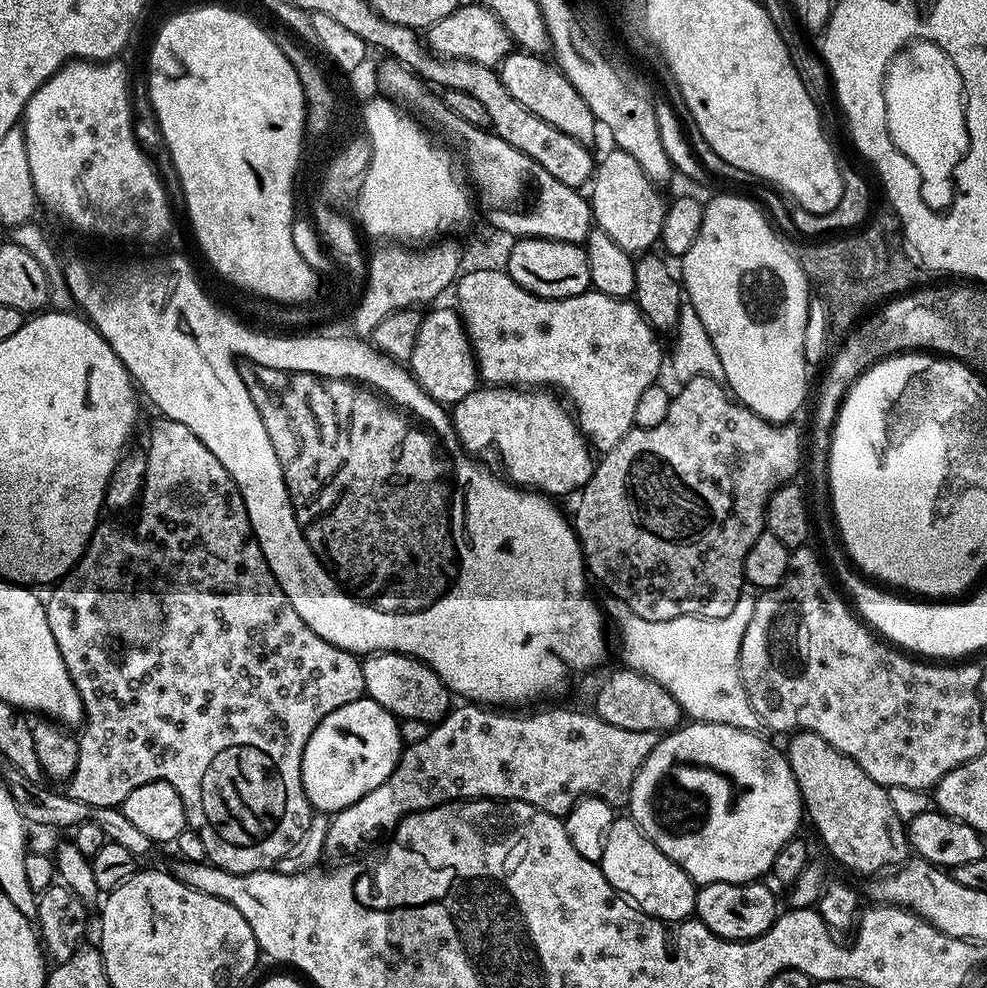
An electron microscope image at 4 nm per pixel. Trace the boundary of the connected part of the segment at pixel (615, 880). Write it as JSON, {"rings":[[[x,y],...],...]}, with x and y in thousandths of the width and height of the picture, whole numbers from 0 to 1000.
{"rings":[[[621,829],[606,873],[610,885],[614,885],[614,893],[618,893],[624,903],[664,931],[688,933],[698,930],[704,924],[707,897],[697,888],[695,881],[691,881],[691,877],[675,868],[675,864],[671,864],[671,860],[659,852],[657,845],[644,835],[643,830]]]}

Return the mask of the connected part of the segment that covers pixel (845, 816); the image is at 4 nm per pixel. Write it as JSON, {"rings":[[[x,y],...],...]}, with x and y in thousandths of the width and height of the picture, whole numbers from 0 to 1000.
{"rings":[[[804,741],[797,746],[798,757],[796,764],[798,774],[809,791],[809,800],[813,811],[814,821],[823,829],[823,834],[827,837],[827,842],[831,845],[831,850],[835,853],[835,858],[852,874],[855,879],[860,879],[863,883],[868,883],[876,889],[887,888],[897,881],[907,880],[915,876],[922,866],[922,855],[917,831],[906,824],[906,816],[902,816],[900,799],[895,798],[869,771],[865,771],[857,763],[845,759],[837,747],[829,747],[829,743],[824,741]]]}

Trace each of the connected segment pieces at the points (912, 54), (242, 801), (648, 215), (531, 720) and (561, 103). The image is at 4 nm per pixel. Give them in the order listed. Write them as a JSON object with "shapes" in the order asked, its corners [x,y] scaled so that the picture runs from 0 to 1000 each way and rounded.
{"shapes":[[[[929,39],[923,46],[917,57],[912,57],[900,66],[900,74],[896,76],[896,102],[898,103],[898,123],[902,132],[902,140],[906,148],[922,164],[940,164],[940,150],[946,150],[948,166],[934,166],[930,172],[932,195],[938,209],[949,213],[959,213],[965,210],[965,199],[969,197],[969,169],[981,154],[981,138],[960,136],[960,134],[981,134],[977,118],[977,88],[971,75],[971,67],[957,53],[944,44],[943,40]]],[[[165,423],[159,426],[150,437],[148,480],[140,507],[142,527],[138,530],[138,539],[133,543],[130,538],[122,538],[113,543],[111,535],[98,532],[77,574],[47,603],[50,624],[61,623],[63,631],[73,632],[73,640],[62,639],[59,647],[62,662],[66,666],[71,665],[75,673],[77,697],[85,713],[85,728],[80,738],[82,741],[79,741],[79,775],[67,803],[71,809],[78,809],[88,816],[122,818],[126,809],[140,800],[140,796],[163,789],[180,800],[180,808],[184,808],[186,813],[189,837],[205,848],[210,873],[219,874],[225,881],[242,887],[276,881],[284,869],[301,860],[301,854],[317,829],[318,819],[306,796],[306,759],[310,759],[314,743],[318,743],[322,731],[326,731],[330,723],[370,703],[369,674],[358,661],[318,642],[318,638],[306,630],[302,617],[294,613],[294,605],[290,605],[261,553],[247,505],[229,472],[225,472],[225,468],[221,468],[221,464],[209,455],[201,439],[196,439],[191,433],[185,434],[183,441],[174,441],[174,426]]],[[[619,152],[607,159],[598,183],[598,205],[603,230],[610,232],[630,253],[641,257],[652,257],[662,246],[668,244],[675,202],[669,199],[670,191],[650,174],[650,168],[638,160],[638,156]]],[[[466,711],[463,717],[461,714],[449,729],[435,736],[428,751],[414,753],[406,760],[405,769],[387,796],[379,796],[375,804],[363,808],[363,812],[335,827],[328,866],[368,867],[365,866],[368,862],[375,861],[381,853],[384,855],[415,823],[431,822],[434,818],[445,818],[447,814],[467,810],[528,810],[548,818],[553,824],[568,828],[574,826],[591,806],[610,808],[624,820],[635,815],[642,787],[650,771],[655,771],[663,759],[666,742],[630,739],[630,735],[618,735],[618,731],[599,720],[587,721],[584,717],[535,720],[539,719],[495,719],[481,711]]],[[[530,51],[516,53],[505,70],[509,87],[513,87],[513,91],[517,91],[520,99],[529,103],[529,107],[533,107],[537,115],[545,115],[549,123],[557,123],[557,128],[561,128],[569,136],[578,136],[578,140],[599,147],[604,138],[604,130],[606,134],[604,117],[566,68],[559,63],[554,65],[551,60],[550,56]]]]}

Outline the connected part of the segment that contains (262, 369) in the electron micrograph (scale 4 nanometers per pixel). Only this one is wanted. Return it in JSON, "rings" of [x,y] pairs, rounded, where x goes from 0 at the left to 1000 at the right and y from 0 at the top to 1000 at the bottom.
{"rings":[[[244,363],[241,368],[243,382],[253,399],[253,407],[257,407],[257,415],[261,415],[261,423],[265,423],[265,431],[270,431],[270,439],[274,439],[274,451],[278,451],[278,460],[286,472],[286,484],[290,488],[292,503],[296,514],[308,514],[314,500],[320,496],[320,476],[314,468],[304,466],[302,449],[298,443],[298,429],[302,429],[300,423],[312,423],[310,421],[310,409],[304,401],[294,397],[292,385],[288,383],[288,376],[258,368],[256,364]]]}

